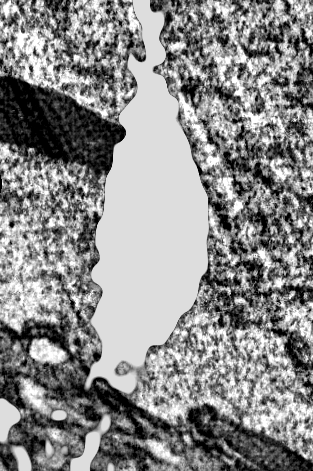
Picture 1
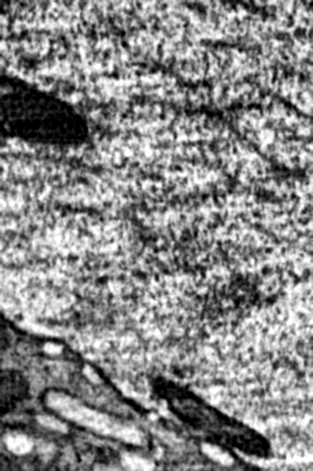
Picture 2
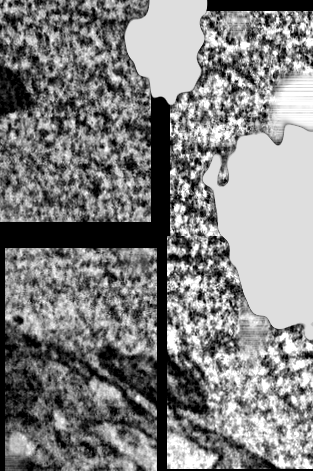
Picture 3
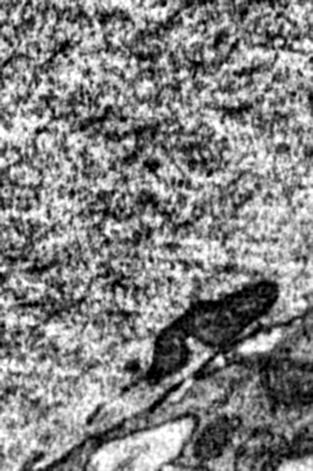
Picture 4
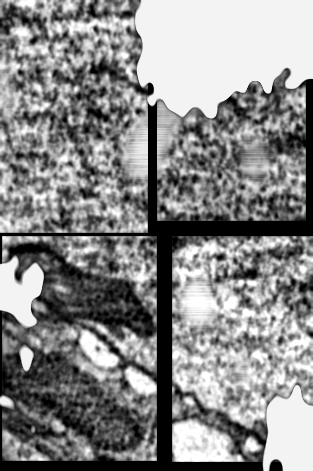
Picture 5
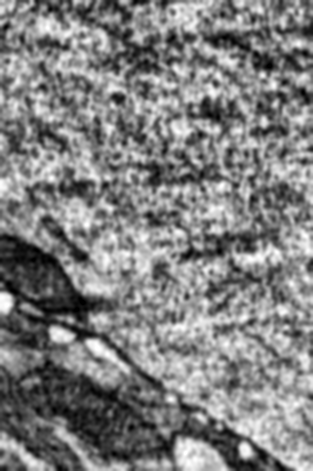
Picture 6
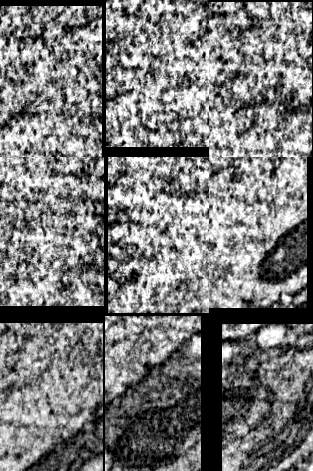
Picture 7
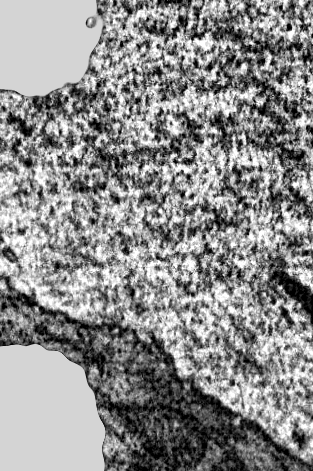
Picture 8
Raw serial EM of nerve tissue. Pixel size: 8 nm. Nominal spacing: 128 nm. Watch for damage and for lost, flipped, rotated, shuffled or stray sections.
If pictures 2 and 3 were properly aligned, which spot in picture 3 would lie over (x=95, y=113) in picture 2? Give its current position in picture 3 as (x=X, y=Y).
(x=89, y=99)

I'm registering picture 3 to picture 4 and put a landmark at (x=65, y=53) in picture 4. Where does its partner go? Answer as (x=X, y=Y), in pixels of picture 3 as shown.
(x=260, y=64)

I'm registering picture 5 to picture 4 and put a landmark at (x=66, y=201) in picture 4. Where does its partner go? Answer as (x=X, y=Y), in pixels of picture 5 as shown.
(x=238, y=186)

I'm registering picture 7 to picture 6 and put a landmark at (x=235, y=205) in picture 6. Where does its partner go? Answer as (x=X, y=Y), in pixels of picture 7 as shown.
(x=76, y=196)

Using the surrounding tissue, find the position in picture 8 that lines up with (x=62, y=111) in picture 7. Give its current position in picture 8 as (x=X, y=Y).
(x=247, y=105)

